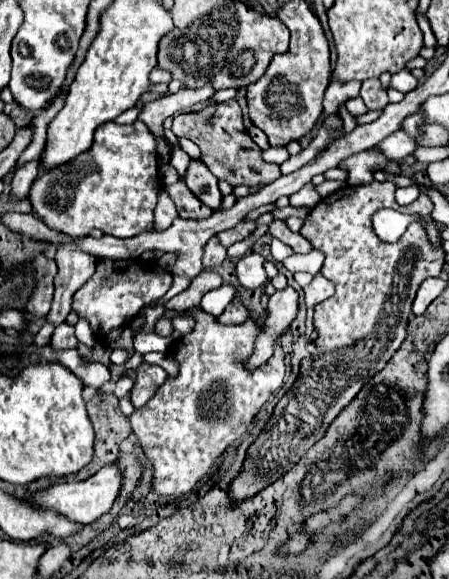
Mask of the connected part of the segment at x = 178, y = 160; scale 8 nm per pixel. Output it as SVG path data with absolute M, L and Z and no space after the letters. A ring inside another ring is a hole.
M164 137L164 141L170 145L170 161L168 163L174 165L180 171L180 179L184 179L184 171L186 171L188 163L190 163L190 157L180 147L176 147L174 143L170 143L166 137Z

